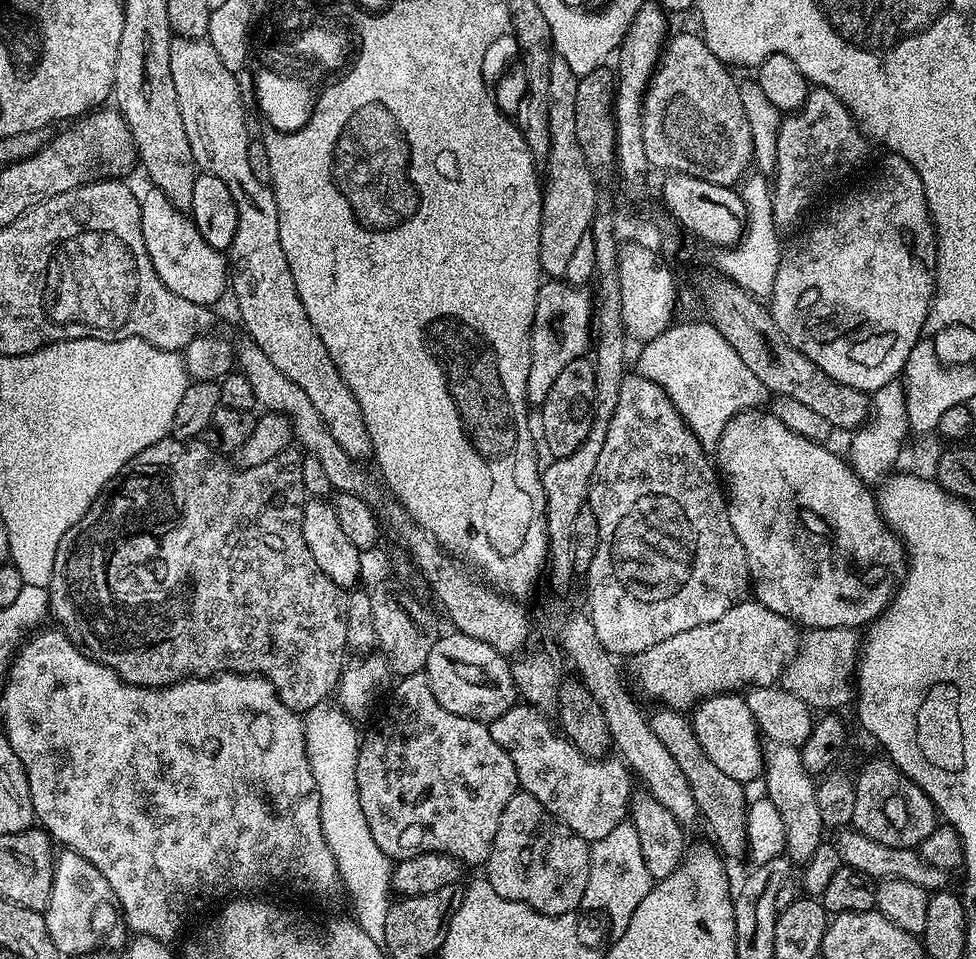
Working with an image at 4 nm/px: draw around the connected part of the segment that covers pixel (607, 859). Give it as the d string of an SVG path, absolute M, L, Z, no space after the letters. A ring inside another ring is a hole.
M630 822L619 824L606 834L606 838L591 841L590 878L586 882L586 894L582 894L580 908L593 913L604 912L612 924L613 933L620 935L634 916L638 902L650 894L653 883L650 870L646 870L646 862L642 859L638 830L634 830Z

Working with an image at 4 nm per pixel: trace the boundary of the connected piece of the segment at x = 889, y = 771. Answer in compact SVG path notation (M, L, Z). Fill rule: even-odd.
M868 760L860 777L855 780L856 797L851 827L855 831L866 834L866 838L874 838L874 842L882 842L882 846L895 848L915 848L923 840L930 838L938 827L936 805L908 776L905 776L891 760Z

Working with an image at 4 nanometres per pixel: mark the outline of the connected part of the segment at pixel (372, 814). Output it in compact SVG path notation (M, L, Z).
M423 672L395 682L396 689L380 721L368 733L363 733L358 750L358 798L374 842L396 862L423 852L445 852L465 866L487 865L494 834L498 834L498 822L502 822L502 810L506 810L506 802L518 791L514 762L510 762L506 750L494 742L485 721L450 714L450 710L434 698L434 690L430 690L428 677Z

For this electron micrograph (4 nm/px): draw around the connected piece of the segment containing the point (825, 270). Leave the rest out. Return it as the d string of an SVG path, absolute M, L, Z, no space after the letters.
M888 154L885 157L880 173L865 188L860 188L857 192L834 201L829 206L828 213L825 214L821 224L814 225L809 232L802 233L789 248L787 245L783 249L774 290L770 297L770 311L778 330L782 330L785 338L799 352L806 354L810 362L814 362L838 383L854 386L869 394L878 391L880 387L884 387L903 373L904 363L910 358L910 350L914 350L920 331L924 328L928 308L932 304L932 293L936 290L936 230L932 223L932 215L928 213L926 194L922 190L922 178L918 178L914 166L906 162L906 158L895 154Z

